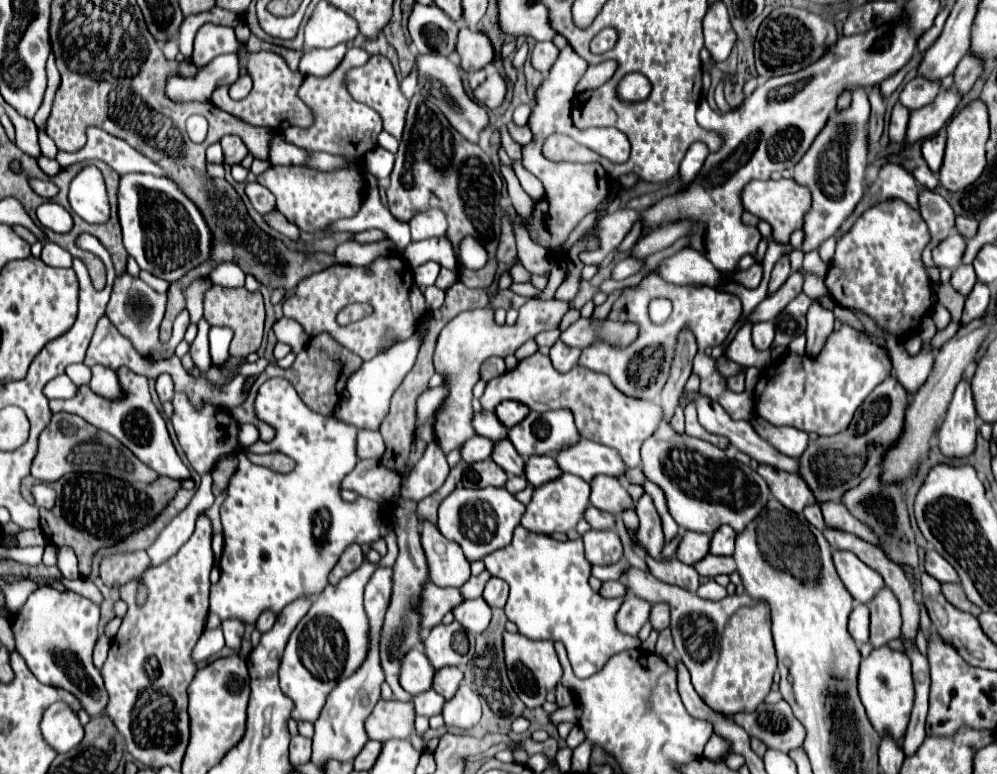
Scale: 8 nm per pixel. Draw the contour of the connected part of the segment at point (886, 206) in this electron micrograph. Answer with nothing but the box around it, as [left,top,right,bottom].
[824,199,934,341]

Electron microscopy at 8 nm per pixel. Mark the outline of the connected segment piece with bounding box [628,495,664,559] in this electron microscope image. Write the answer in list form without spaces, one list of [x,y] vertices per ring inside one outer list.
[[[642,495],[636,501],[636,515],[640,519],[640,525],[636,531],[628,531],[632,545],[640,545],[652,559],[660,557],[660,551],[664,547],[664,535],[662,535],[662,523],[656,513],[656,507],[648,495]]]

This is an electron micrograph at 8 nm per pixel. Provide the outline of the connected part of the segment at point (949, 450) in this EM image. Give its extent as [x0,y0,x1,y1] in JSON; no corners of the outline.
[938,381,976,459]

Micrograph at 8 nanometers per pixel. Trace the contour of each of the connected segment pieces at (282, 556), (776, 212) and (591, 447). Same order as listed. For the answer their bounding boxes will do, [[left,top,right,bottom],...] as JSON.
[[210,379,380,623],[742,179,810,243],[554,439,626,481]]

